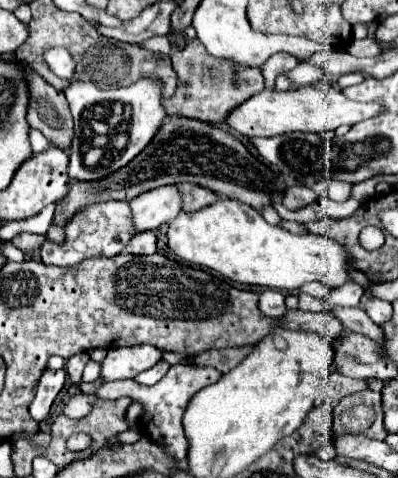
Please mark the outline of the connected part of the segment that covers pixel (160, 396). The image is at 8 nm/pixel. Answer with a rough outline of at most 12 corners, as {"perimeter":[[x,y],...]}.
{"perimeter":[[171,366],[153,386],[105,382],[97,396],[141,402],[139,428],[185,460],[183,412],[215,368]]}

